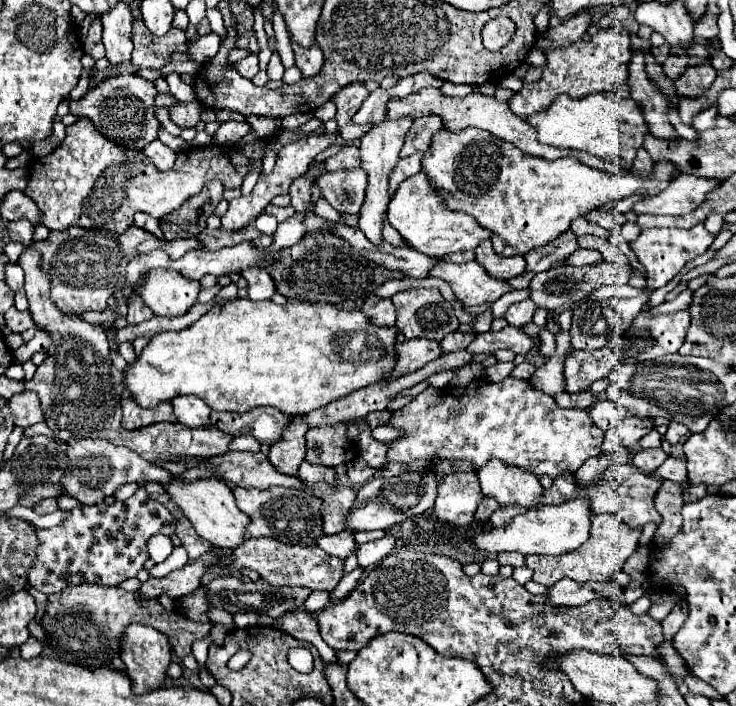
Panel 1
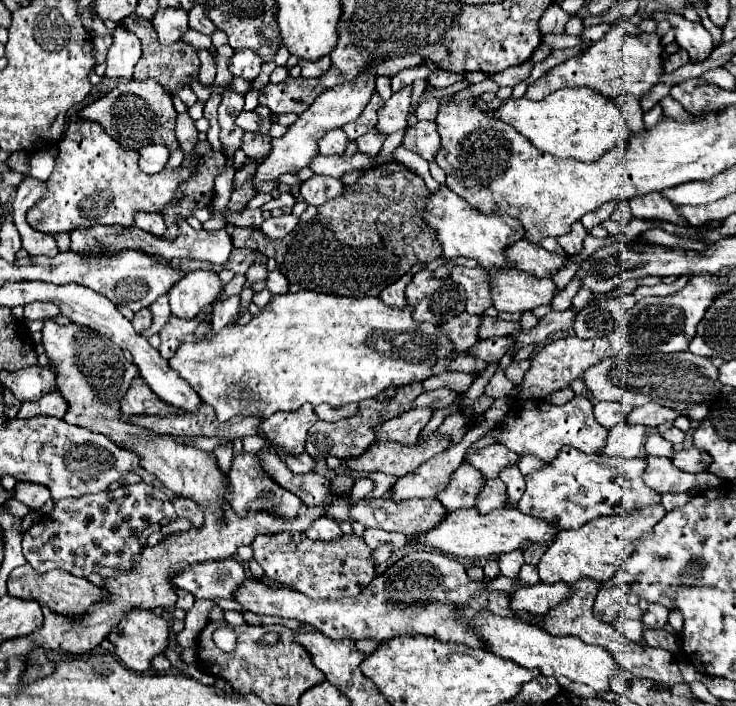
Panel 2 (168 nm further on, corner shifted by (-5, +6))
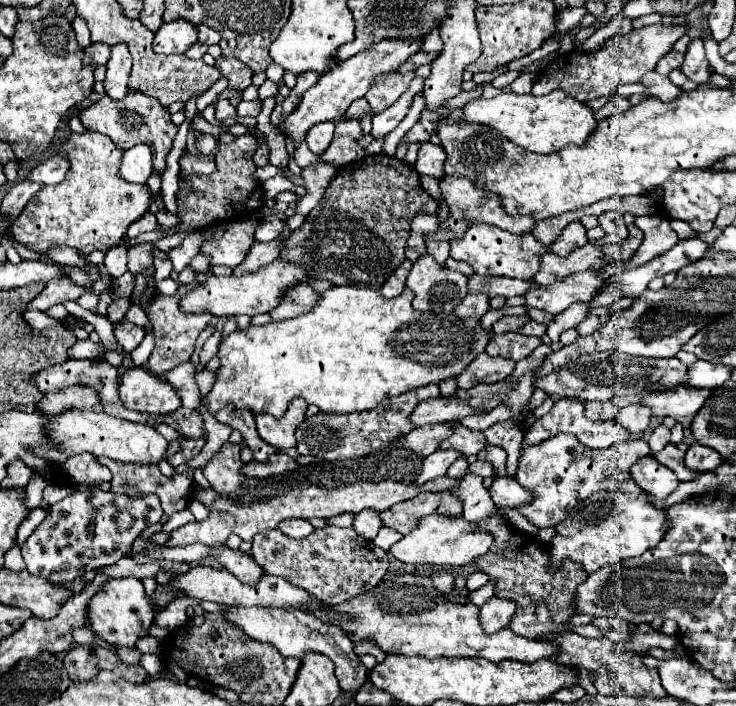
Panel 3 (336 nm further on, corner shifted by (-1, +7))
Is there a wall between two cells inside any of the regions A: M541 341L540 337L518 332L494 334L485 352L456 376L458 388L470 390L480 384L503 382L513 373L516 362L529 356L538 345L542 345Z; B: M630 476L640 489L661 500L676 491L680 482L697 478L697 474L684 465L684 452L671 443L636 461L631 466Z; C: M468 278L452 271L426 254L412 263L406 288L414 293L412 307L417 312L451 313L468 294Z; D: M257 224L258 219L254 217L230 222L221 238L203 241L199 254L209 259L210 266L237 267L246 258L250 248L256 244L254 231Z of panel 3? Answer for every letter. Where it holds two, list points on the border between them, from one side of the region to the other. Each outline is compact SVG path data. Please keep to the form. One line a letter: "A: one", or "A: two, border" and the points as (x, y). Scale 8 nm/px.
A: two, border (483, 352), (490, 356), (502, 356), (516, 361)
B: two, border (651, 456), (666, 466), (680, 481)
C: one
D: one

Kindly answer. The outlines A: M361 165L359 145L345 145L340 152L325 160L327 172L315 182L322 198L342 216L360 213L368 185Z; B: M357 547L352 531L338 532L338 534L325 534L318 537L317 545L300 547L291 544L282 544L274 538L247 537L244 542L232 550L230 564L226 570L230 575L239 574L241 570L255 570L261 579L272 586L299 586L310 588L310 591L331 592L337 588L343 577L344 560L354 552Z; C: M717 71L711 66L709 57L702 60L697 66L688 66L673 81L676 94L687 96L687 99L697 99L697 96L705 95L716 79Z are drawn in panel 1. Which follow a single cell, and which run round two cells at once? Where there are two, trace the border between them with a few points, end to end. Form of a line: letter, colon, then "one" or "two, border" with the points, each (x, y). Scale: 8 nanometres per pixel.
A: two, border (360, 167), (343, 169), (327, 172)
B: two, border (316, 545), (330, 553), (343, 561)
C: one

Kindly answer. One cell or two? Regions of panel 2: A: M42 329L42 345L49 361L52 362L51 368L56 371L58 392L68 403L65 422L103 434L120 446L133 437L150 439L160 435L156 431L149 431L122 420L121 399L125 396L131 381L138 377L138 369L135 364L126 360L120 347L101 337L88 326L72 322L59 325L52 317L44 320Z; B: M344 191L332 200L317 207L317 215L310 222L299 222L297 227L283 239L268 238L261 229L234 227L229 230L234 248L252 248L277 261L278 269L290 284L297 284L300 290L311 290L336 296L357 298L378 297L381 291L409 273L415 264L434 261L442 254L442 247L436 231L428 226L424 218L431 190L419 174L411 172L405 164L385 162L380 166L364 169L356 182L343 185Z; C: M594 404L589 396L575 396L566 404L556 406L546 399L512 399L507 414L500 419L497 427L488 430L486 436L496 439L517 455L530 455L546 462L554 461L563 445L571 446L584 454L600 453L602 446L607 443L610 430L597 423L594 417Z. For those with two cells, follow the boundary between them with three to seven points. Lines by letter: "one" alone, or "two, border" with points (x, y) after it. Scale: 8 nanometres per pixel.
A: one
B: one
C: one

